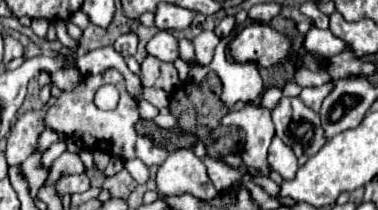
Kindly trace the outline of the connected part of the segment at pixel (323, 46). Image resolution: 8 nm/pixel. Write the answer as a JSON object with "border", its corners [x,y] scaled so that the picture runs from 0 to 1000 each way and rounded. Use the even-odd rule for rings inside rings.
{"border":[[[828,129],[802,195],[807,233],[823,252],[844,252],[854,271],[881,271],[897,262],[907,243],[923,233],[923,214],[913,195],[902,195],[897,176],[886,176],[876,148],[849,148],[839,129]]]}

